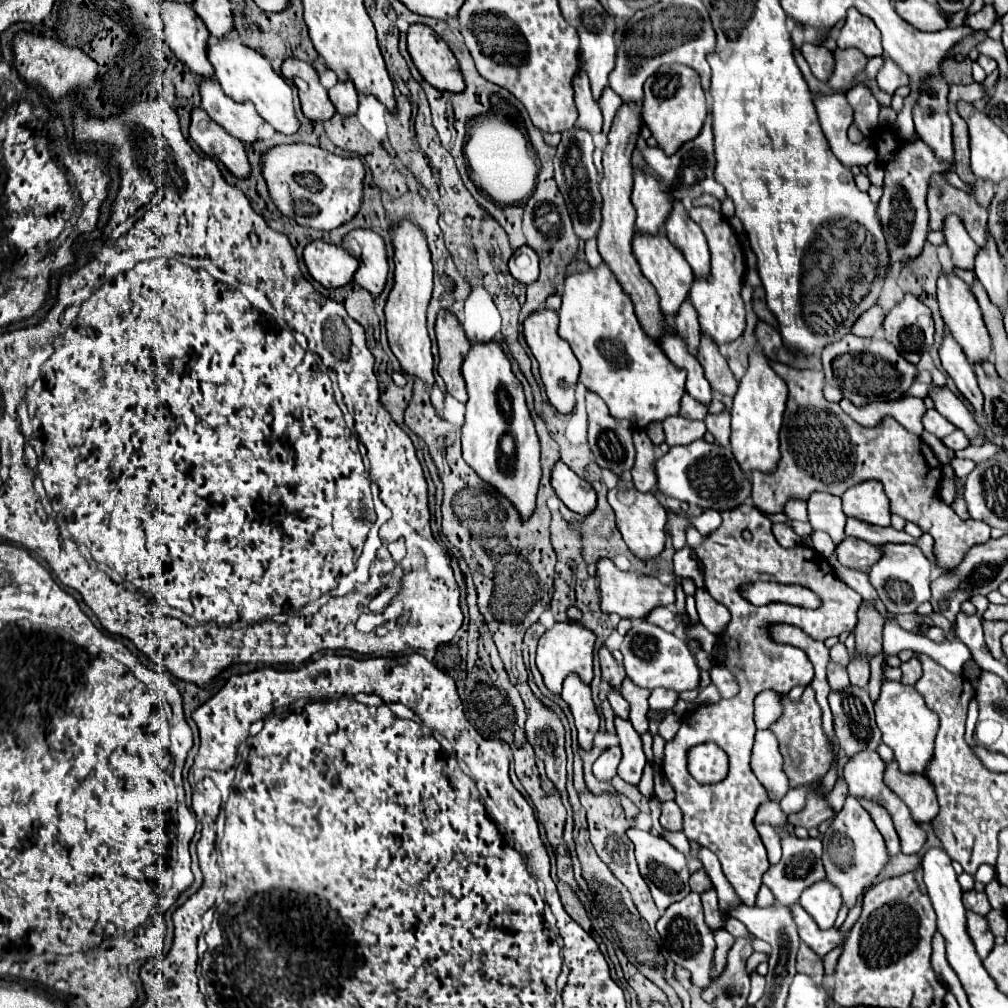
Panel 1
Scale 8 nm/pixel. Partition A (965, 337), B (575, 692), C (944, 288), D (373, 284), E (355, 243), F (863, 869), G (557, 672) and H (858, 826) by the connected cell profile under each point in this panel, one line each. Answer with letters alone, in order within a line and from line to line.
A C
B
D E
F H
G

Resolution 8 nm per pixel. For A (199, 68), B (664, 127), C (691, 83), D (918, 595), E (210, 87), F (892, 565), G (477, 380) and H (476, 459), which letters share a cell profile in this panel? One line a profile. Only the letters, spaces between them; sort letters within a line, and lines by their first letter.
A
B C
D F
E
G H

